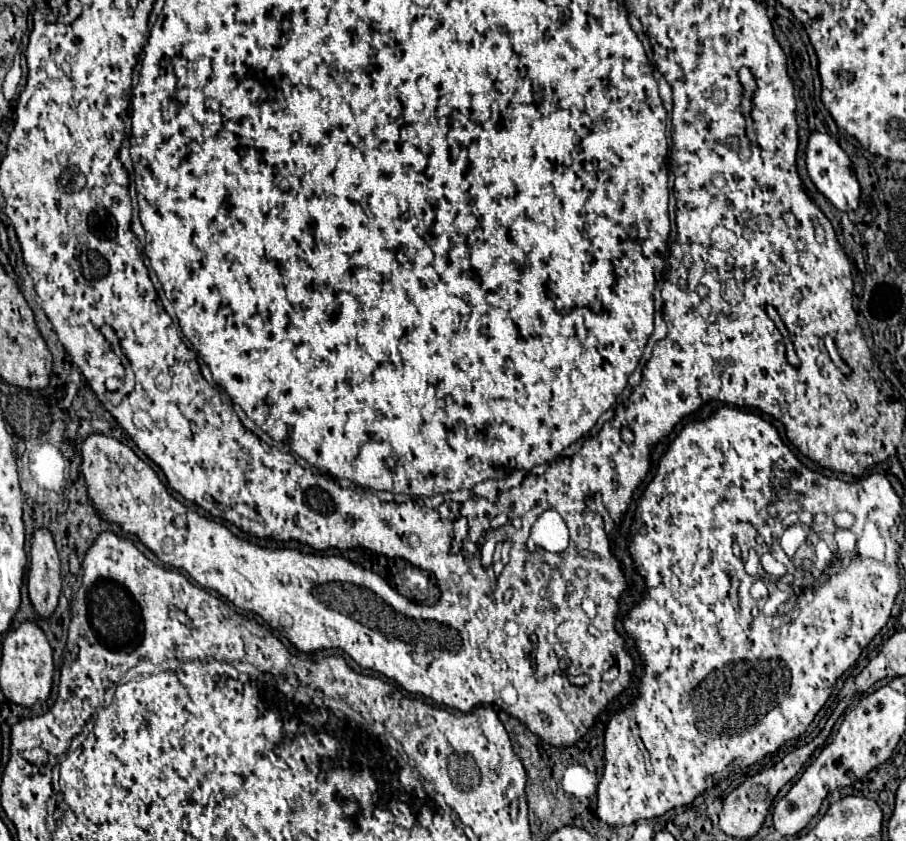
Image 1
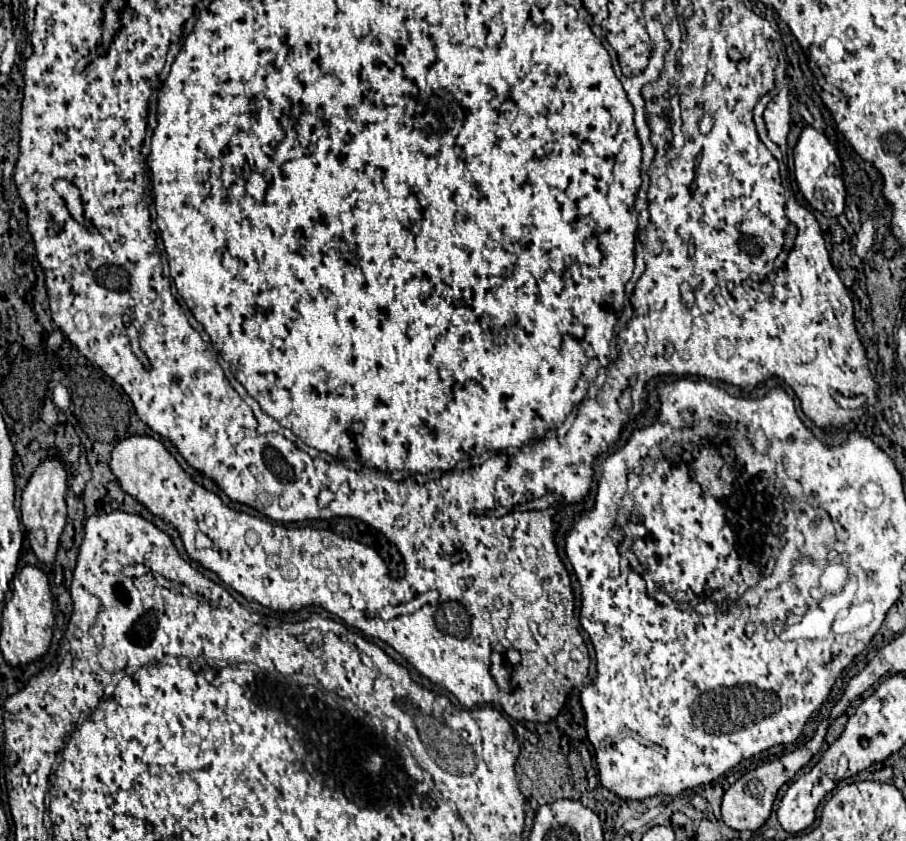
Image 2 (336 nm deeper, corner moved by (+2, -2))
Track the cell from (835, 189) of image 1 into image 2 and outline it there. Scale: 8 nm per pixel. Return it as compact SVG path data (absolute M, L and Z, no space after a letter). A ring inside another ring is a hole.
M806 127L800 133L800 139L794 147L794 177L796 183L806 197L806 201L826 217L836 217L844 211L846 189L842 181L842 165L836 155L836 149L824 137L824 133L816 131L814 127Z

